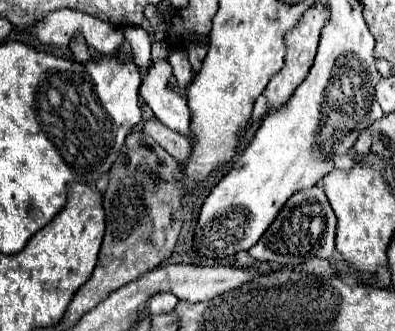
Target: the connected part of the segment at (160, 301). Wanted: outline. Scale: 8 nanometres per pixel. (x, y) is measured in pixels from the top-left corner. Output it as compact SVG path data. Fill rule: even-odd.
M158 293L158 295L154 295L154 297L150 299L150 305L148 305L148 307L150 307L150 313L152 313L152 315L162 315L162 313L174 311L176 303L178 303L176 295L170 295L170 293Z

